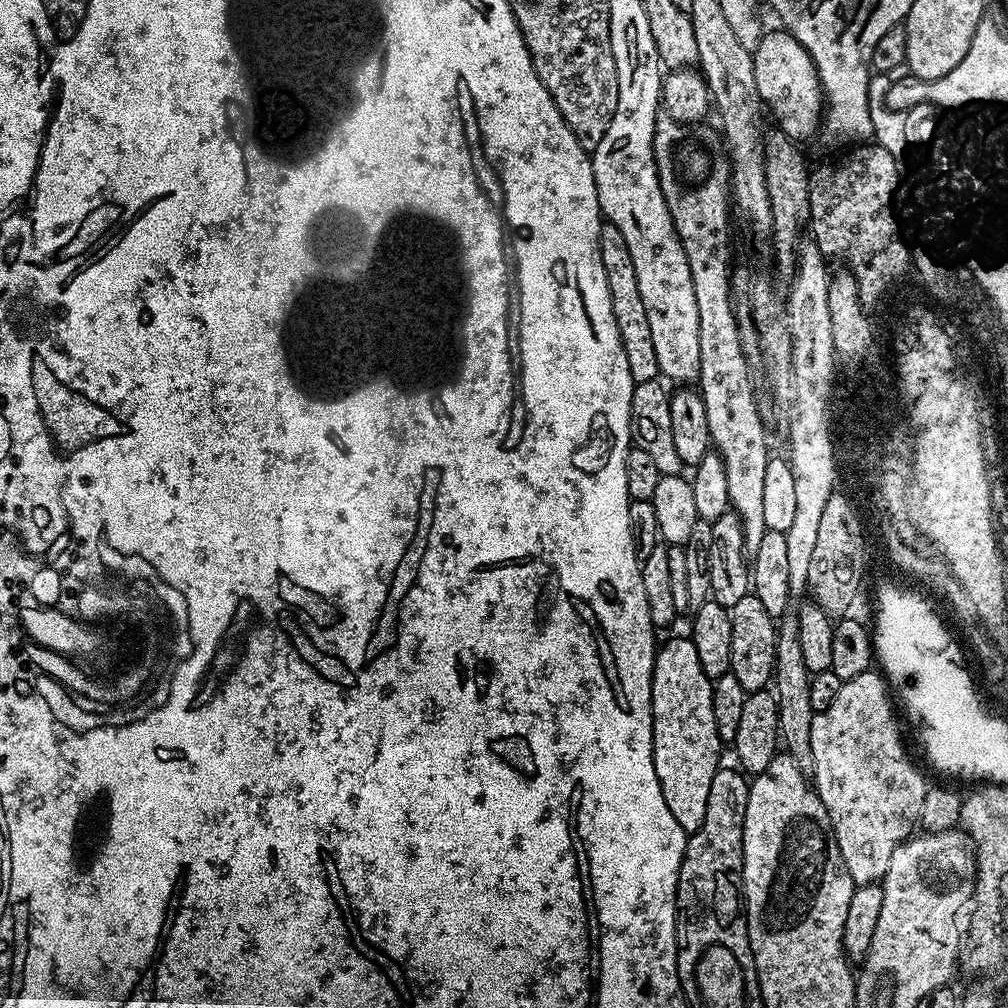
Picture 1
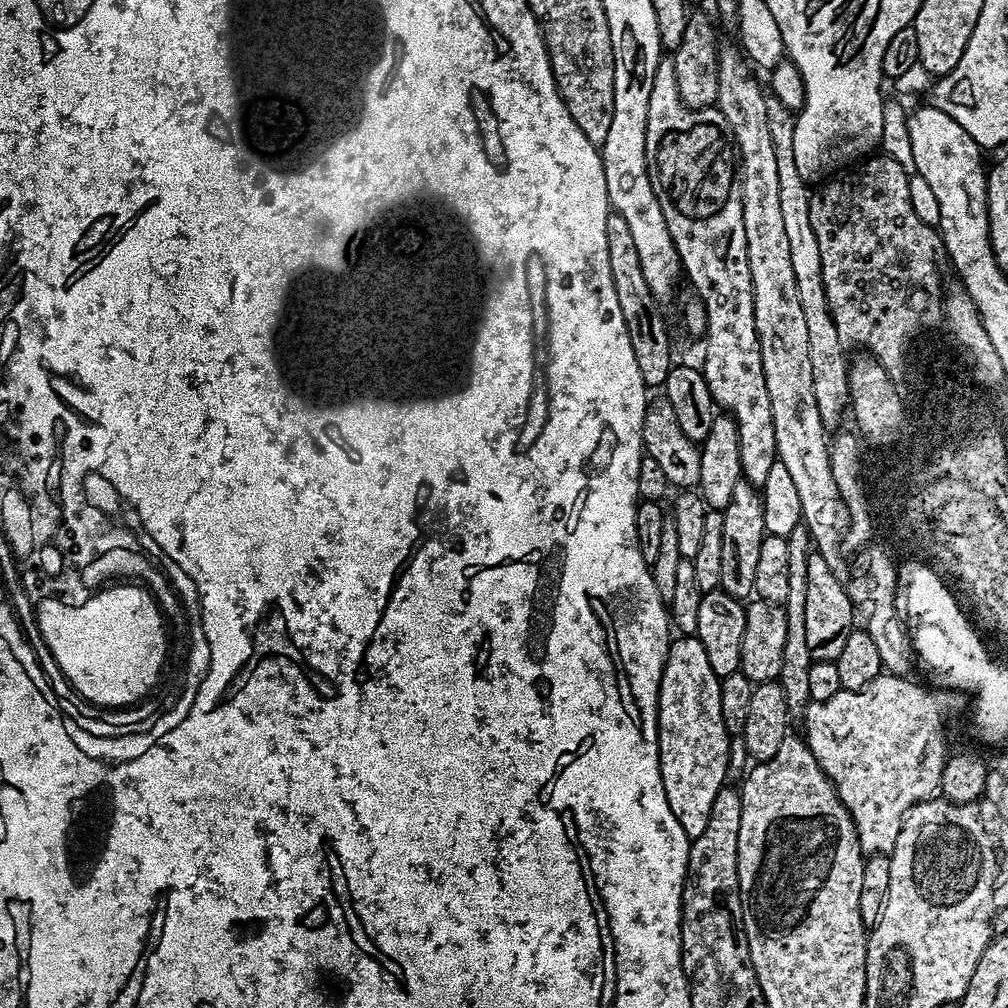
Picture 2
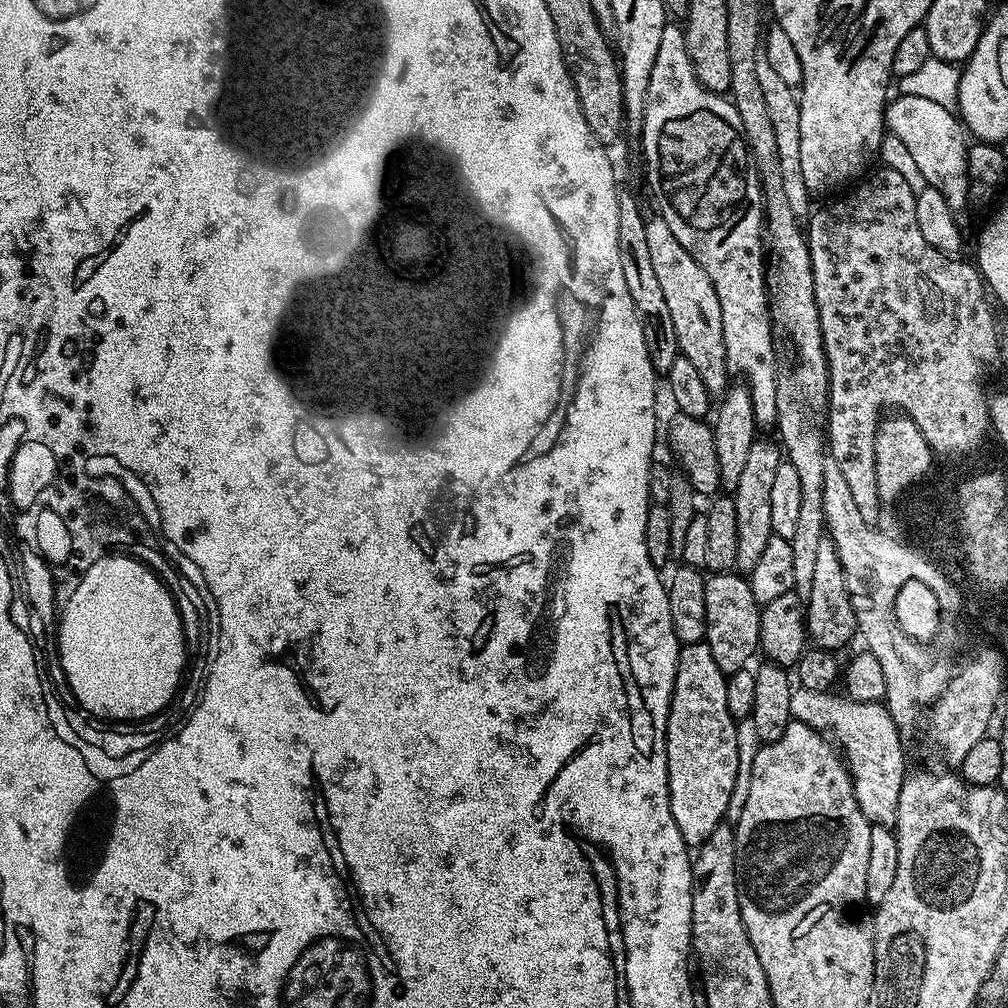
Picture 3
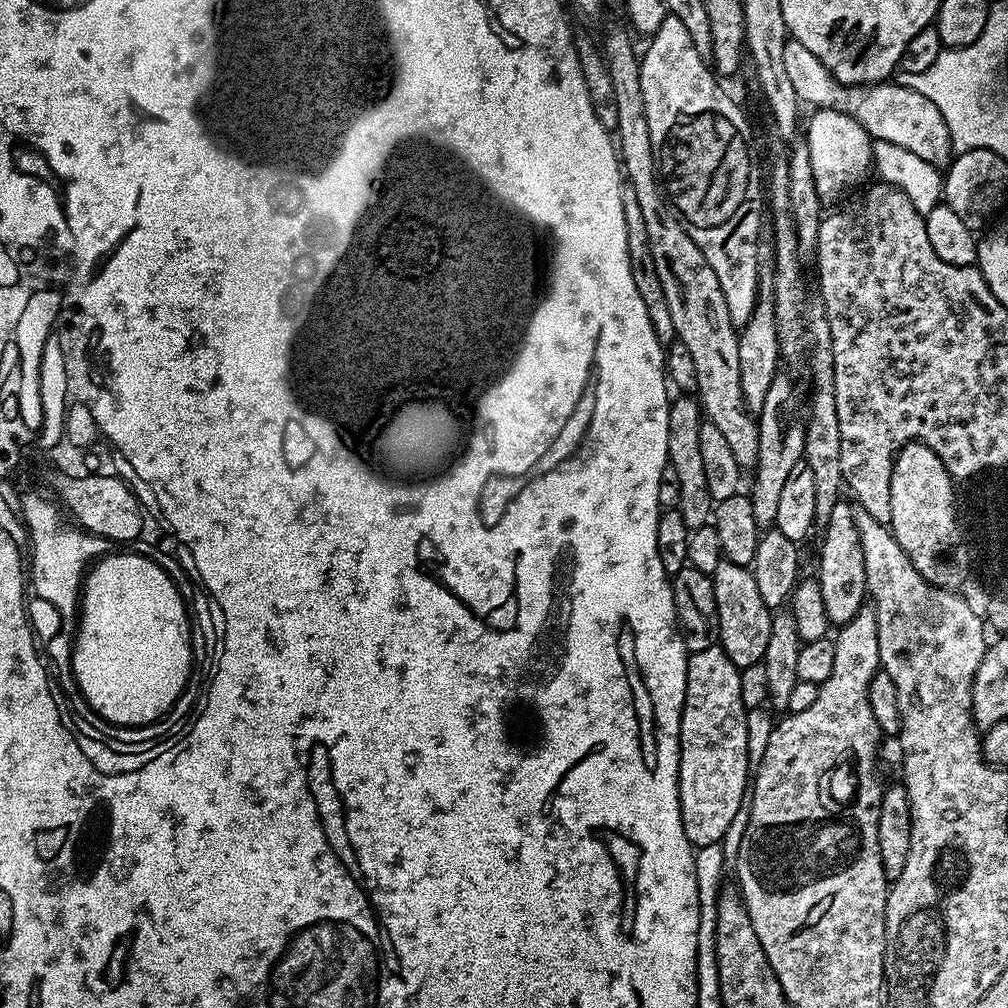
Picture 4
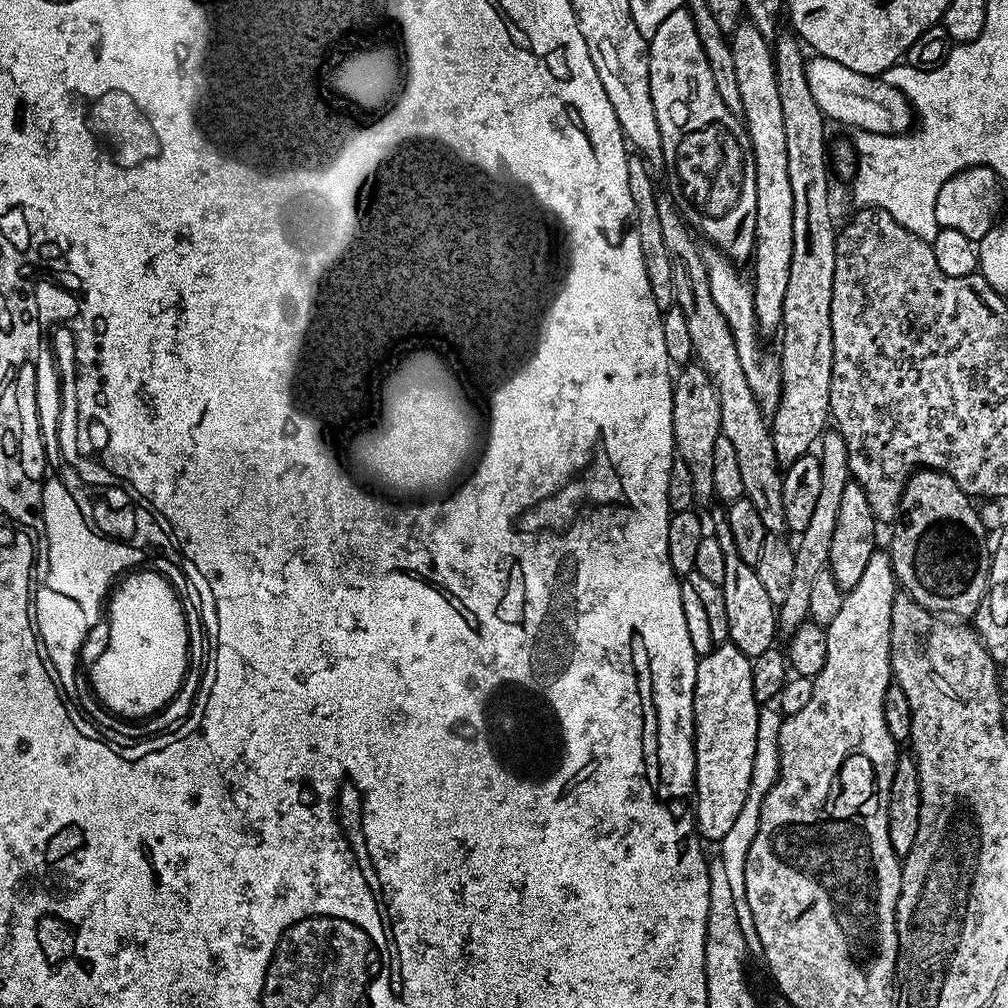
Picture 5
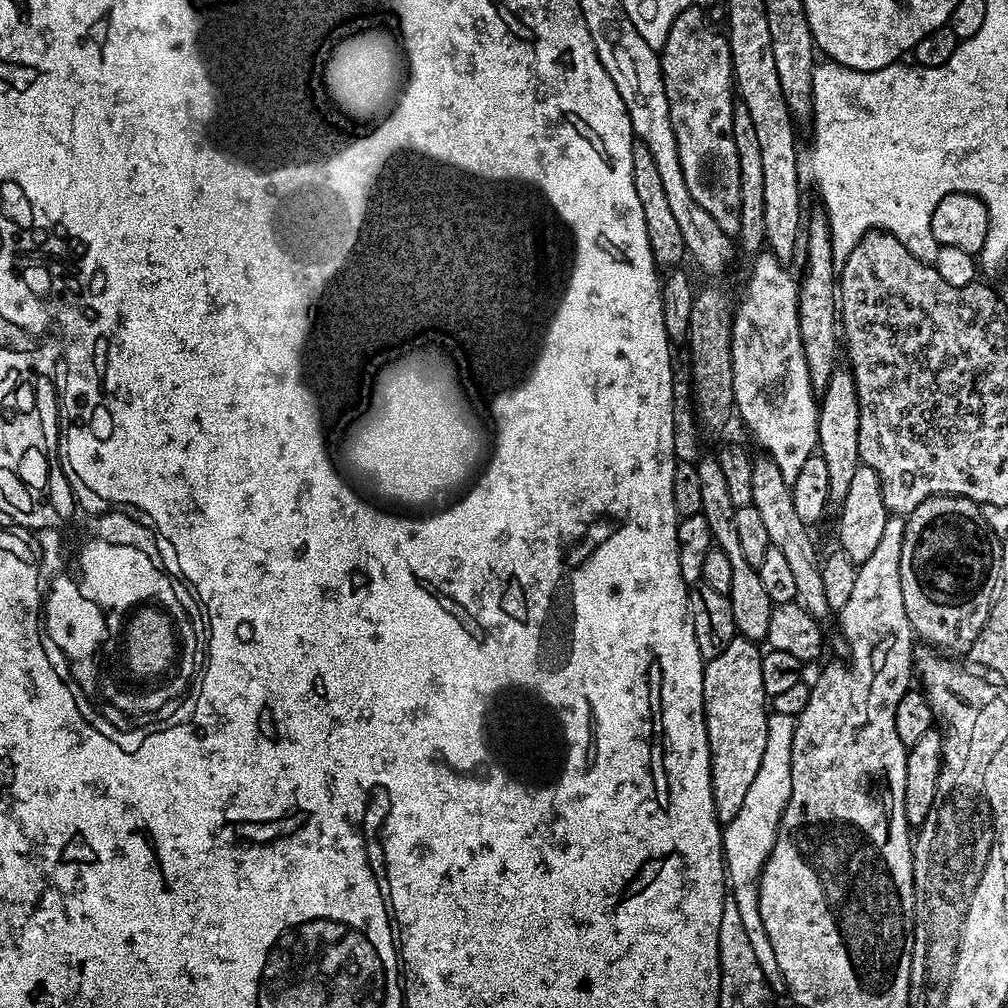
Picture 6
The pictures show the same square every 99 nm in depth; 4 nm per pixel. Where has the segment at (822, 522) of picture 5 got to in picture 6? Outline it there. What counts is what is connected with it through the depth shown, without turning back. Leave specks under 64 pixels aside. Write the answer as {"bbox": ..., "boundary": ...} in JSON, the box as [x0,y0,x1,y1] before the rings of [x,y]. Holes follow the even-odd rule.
{"bbox":[818,366,860,506],"boundary":[[[837,366],[830,374],[830,382],[822,390],[818,400],[818,455],[826,462],[830,477],[829,505],[838,506],[846,498],[854,470],[858,470],[858,430],[860,429],[860,411],[858,410],[858,390],[847,367]]]}

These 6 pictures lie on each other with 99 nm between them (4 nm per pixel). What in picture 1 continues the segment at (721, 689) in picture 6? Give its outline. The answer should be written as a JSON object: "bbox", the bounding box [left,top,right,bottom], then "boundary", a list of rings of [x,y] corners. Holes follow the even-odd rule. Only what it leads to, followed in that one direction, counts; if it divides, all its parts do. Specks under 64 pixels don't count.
{"bbox":[652,636,722,834],"boundary":[[[676,636],[659,645],[656,650],[656,661],[652,671],[652,757],[658,782],[662,786],[662,798],[670,806],[670,814],[685,834],[696,832],[706,818],[706,798],[710,798],[710,782],[714,774],[722,767],[722,741],[718,726],[714,726],[714,698],[712,681],[702,670],[698,662],[698,650],[687,636]]]}

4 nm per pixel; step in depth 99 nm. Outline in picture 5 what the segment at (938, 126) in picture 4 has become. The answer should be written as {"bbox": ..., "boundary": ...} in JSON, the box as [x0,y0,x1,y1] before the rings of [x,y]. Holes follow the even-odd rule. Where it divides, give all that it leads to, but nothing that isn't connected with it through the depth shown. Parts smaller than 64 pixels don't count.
{"bbox":[806,55,913,136],"boundary":[[[813,55],[806,63],[806,82],[810,82],[814,102],[820,104],[829,121],[845,120],[853,124],[853,129],[887,136],[899,136],[913,127],[911,102],[894,86],[885,85],[883,79],[869,78],[866,74],[852,72],[850,66],[835,64],[825,56]]]}

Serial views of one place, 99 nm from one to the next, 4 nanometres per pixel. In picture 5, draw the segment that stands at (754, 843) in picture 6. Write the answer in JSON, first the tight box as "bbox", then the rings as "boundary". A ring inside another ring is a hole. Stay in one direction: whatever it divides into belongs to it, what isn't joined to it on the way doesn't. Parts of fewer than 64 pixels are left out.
{"bbox":[718,707,784,958],"boundary":[[[761,707],[758,714],[758,746],[754,746],[754,774],[750,774],[750,790],[746,794],[746,802],[734,822],[734,827],[726,833],[726,838],[718,841],[718,858],[722,866],[726,866],[728,884],[734,893],[734,906],[738,910],[738,926],[742,926],[742,938],[746,938],[748,955],[752,958],[763,957],[762,942],[758,938],[758,930],[754,926],[754,914],[750,914],[750,902],[746,902],[746,854],[750,854],[750,842],[754,842],[754,834],[758,834],[758,822],[762,814],[762,802],[766,794],[774,786],[780,773],[780,751],[778,750],[778,734],[782,730],[784,716],[779,707]]]}

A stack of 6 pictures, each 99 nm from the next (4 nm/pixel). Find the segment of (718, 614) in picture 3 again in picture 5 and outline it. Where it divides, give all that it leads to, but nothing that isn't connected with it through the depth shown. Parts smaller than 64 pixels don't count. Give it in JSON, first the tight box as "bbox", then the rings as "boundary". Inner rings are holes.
{"bbox":[712,511,778,658],"boundary":[[[723,511],[716,512],[712,516],[714,534],[718,543],[722,545],[722,554],[726,558],[726,574],[719,584],[722,590],[722,598],[726,598],[726,626],[728,638],[731,644],[738,646],[742,654],[750,658],[770,650],[777,643],[778,625],[776,623],[777,605],[770,602],[766,595],[766,589],[758,578],[753,565],[742,562],[738,558],[738,550],[734,550],[734,538],[730,534],[727,515]]]}

